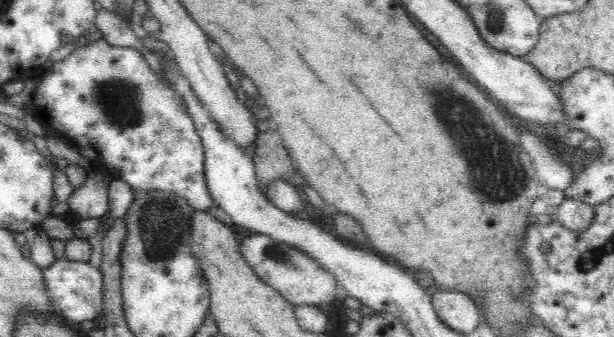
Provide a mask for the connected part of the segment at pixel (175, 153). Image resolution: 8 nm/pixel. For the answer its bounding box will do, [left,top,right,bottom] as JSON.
[26,39,214,210]

